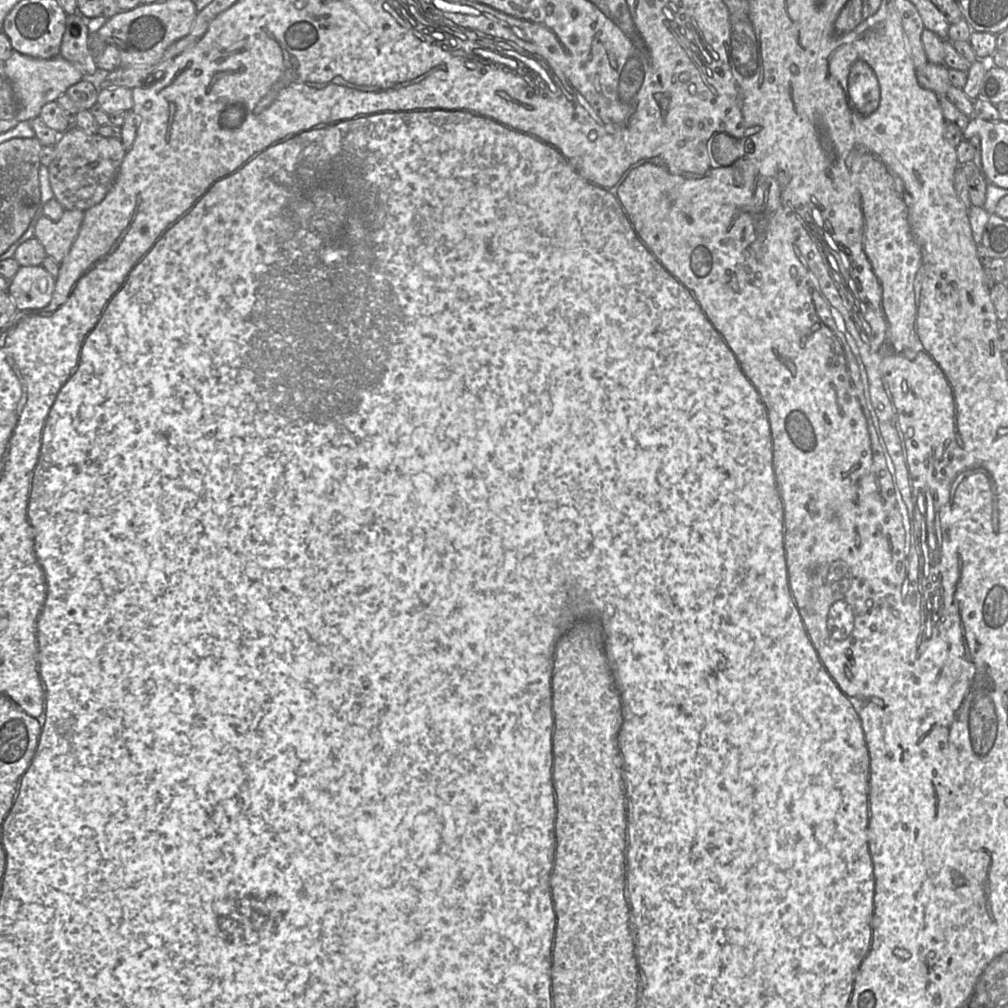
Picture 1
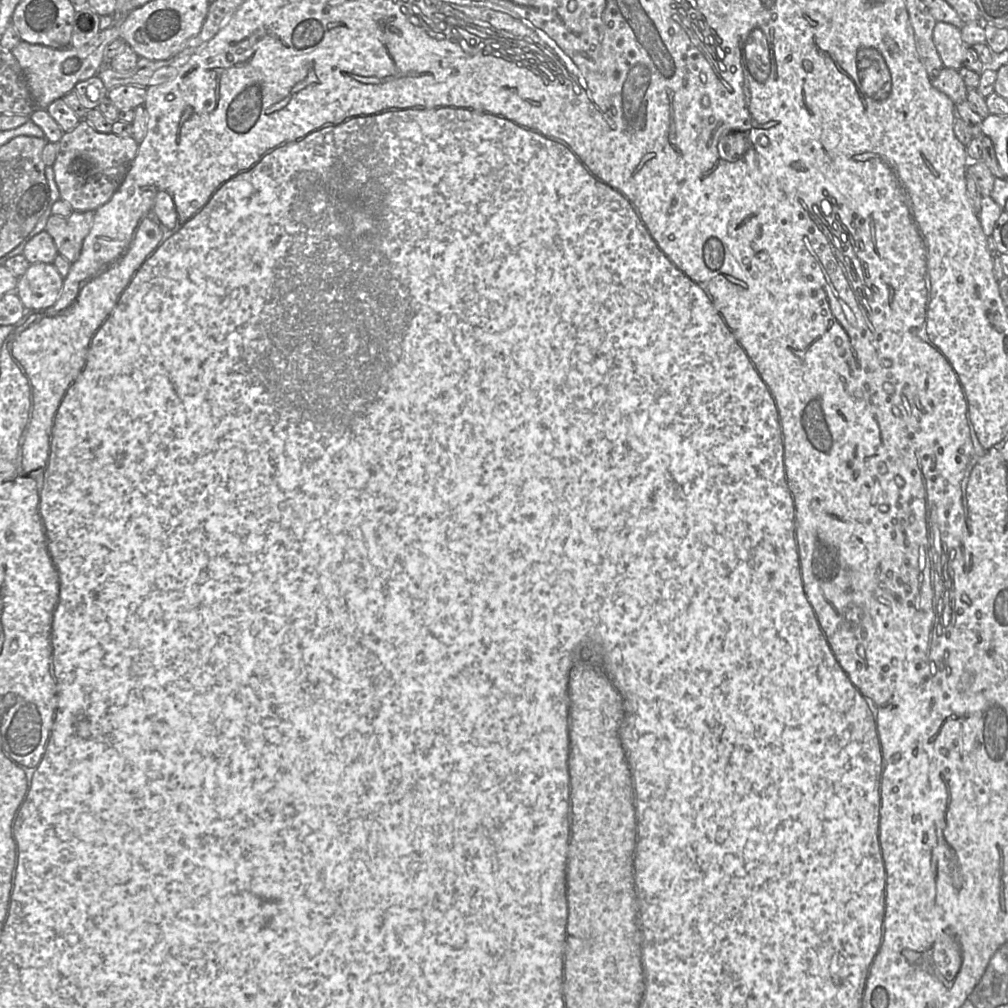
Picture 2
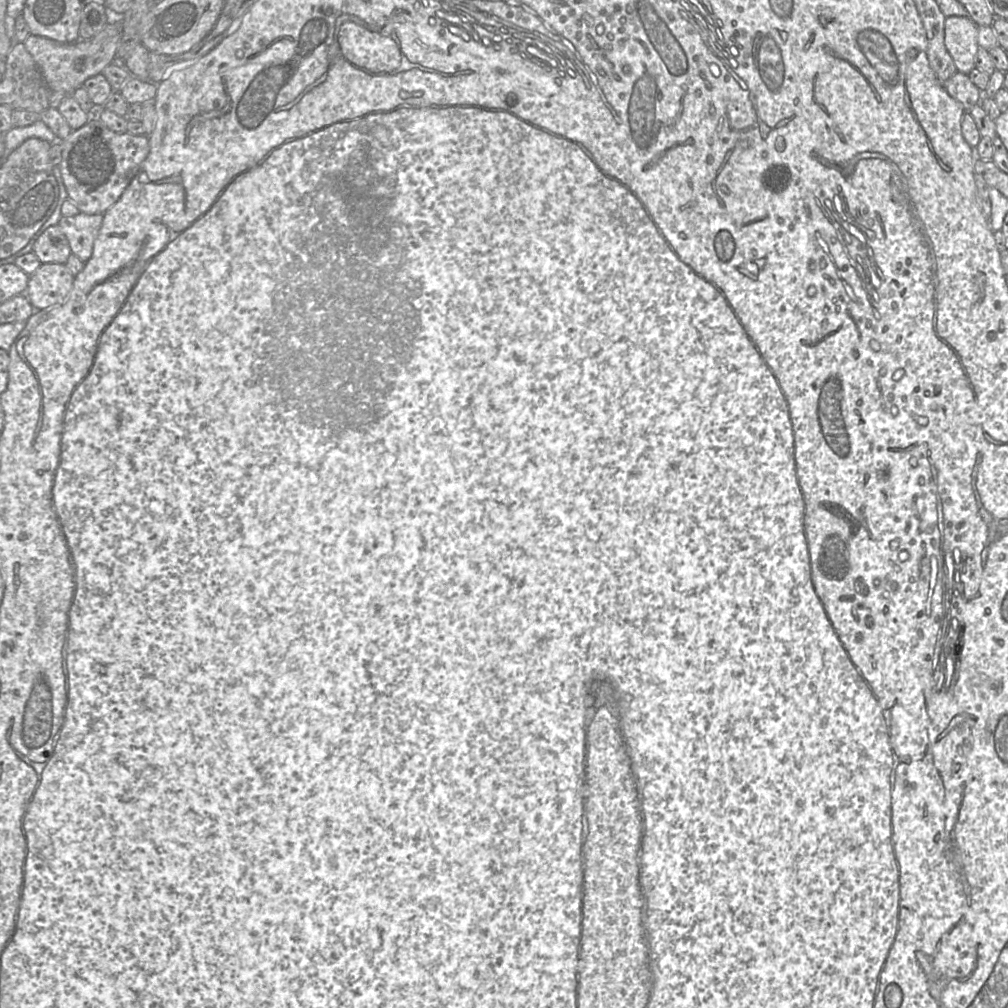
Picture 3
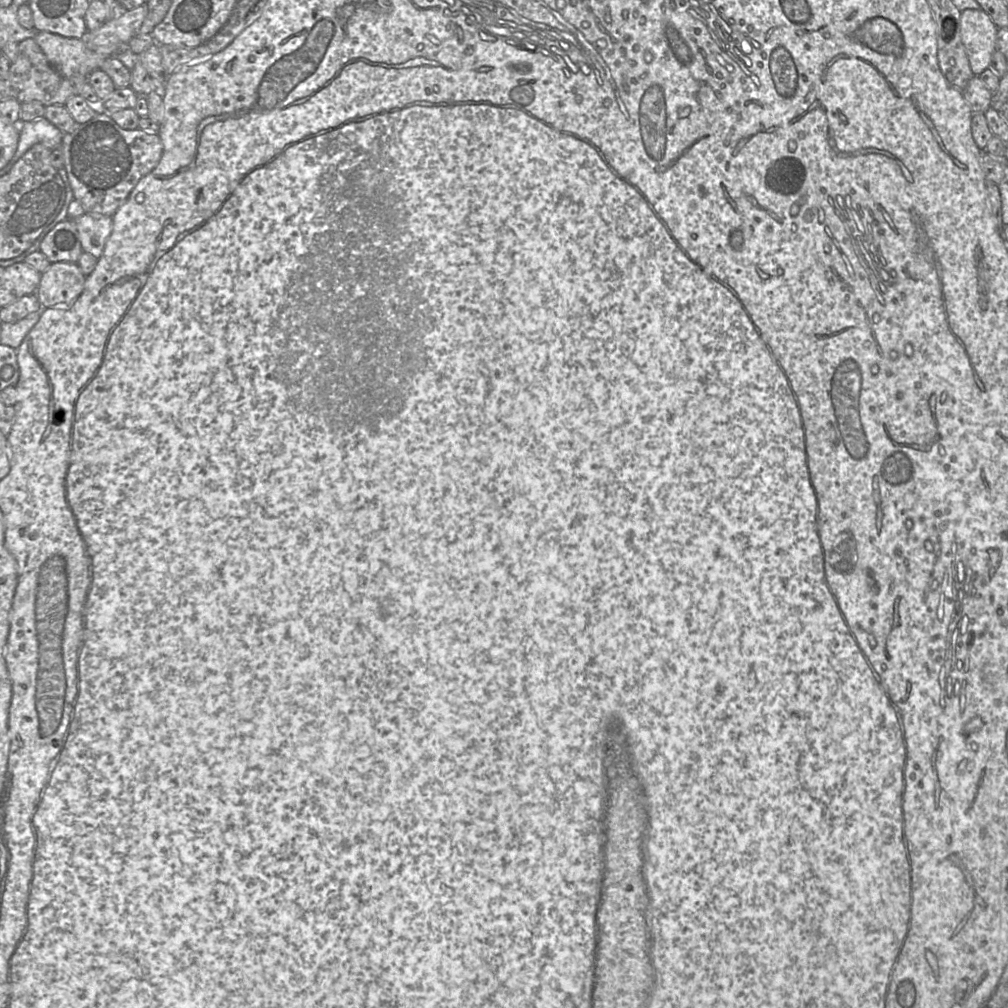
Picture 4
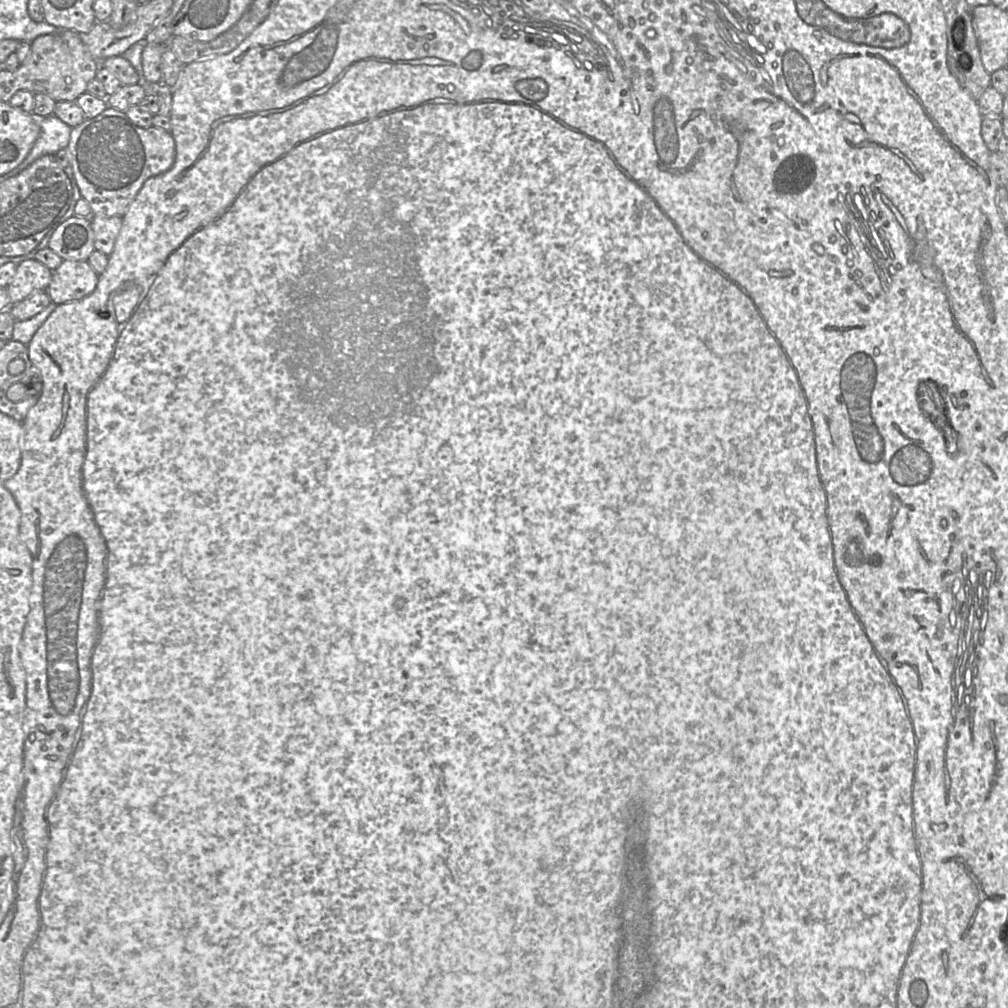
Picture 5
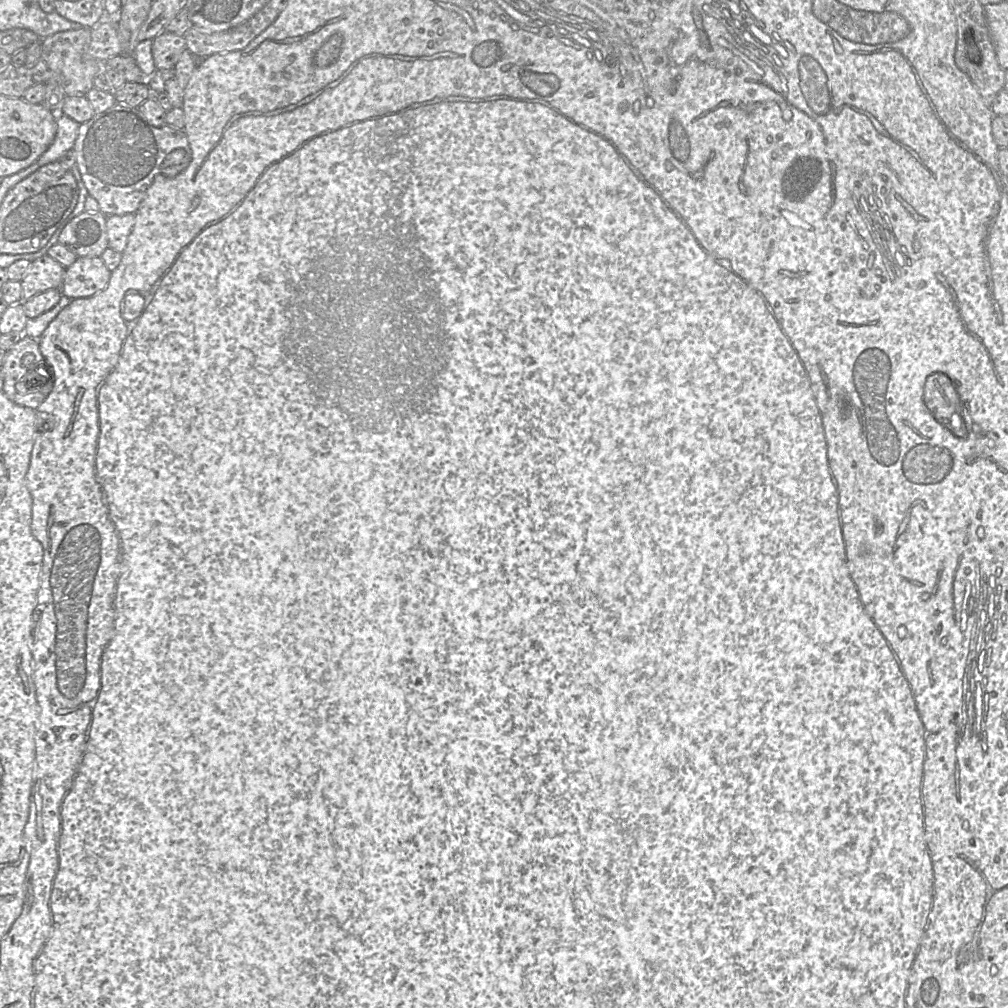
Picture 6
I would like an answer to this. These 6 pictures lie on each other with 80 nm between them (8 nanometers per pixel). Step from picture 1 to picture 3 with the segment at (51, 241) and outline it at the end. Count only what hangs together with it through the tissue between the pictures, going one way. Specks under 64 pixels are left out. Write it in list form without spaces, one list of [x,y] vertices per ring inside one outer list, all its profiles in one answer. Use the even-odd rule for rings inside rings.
[[[80,212],[71,217],[62,216],[57,223],[69,242],[72,254],[83,262],[91,258],[102,221],[102,214]]]

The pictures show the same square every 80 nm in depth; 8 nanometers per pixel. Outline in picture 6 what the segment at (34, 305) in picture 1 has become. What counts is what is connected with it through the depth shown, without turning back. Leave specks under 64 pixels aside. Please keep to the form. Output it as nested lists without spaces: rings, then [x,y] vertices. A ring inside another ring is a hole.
[[[100,257],[78,258],[66,268],[59,290],[63,297],[71,300],[92,297],[108,286],[111,275]]]

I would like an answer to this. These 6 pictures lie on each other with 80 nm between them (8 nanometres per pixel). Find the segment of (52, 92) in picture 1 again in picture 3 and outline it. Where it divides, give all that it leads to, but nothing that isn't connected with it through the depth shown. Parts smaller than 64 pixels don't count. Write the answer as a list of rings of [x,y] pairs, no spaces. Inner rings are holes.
[[[30,35],[23,42],[26,50],[38,65],[49,88],[69,94],[82,87],[87,79],[100,74],[106,66],[115,60],[118,43],[119,36],[108,37],[104,40],[94,40],[93,37],[87,41],[64,44],[35,35]]]

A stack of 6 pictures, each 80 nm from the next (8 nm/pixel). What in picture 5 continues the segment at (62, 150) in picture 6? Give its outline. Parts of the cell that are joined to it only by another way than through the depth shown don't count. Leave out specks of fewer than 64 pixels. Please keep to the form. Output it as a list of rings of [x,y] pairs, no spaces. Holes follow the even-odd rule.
[[[54,115],[39,119],[40,134],[24,161],[7,177],[17,175],[32,162],[44,155],[55,155],[61,149],[67,148],[72,127]]]

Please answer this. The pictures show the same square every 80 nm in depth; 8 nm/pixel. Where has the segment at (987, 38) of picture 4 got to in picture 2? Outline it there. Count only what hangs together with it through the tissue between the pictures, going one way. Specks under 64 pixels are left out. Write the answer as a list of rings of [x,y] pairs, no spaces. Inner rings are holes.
[[[938,22],[933,30],[933,42],[942,60],[943,67],[959,70],[963,67],[965,45],[960,27]]]

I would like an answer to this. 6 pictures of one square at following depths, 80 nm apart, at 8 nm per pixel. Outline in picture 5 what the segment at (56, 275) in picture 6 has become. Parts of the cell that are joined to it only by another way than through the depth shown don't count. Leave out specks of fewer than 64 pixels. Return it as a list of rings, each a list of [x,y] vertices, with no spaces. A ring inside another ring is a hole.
[[[35,259],[19,263],[15,275],[6,286],[11,305],[34,292],[45,291],[51,282],[52,273],[52,270]]]

